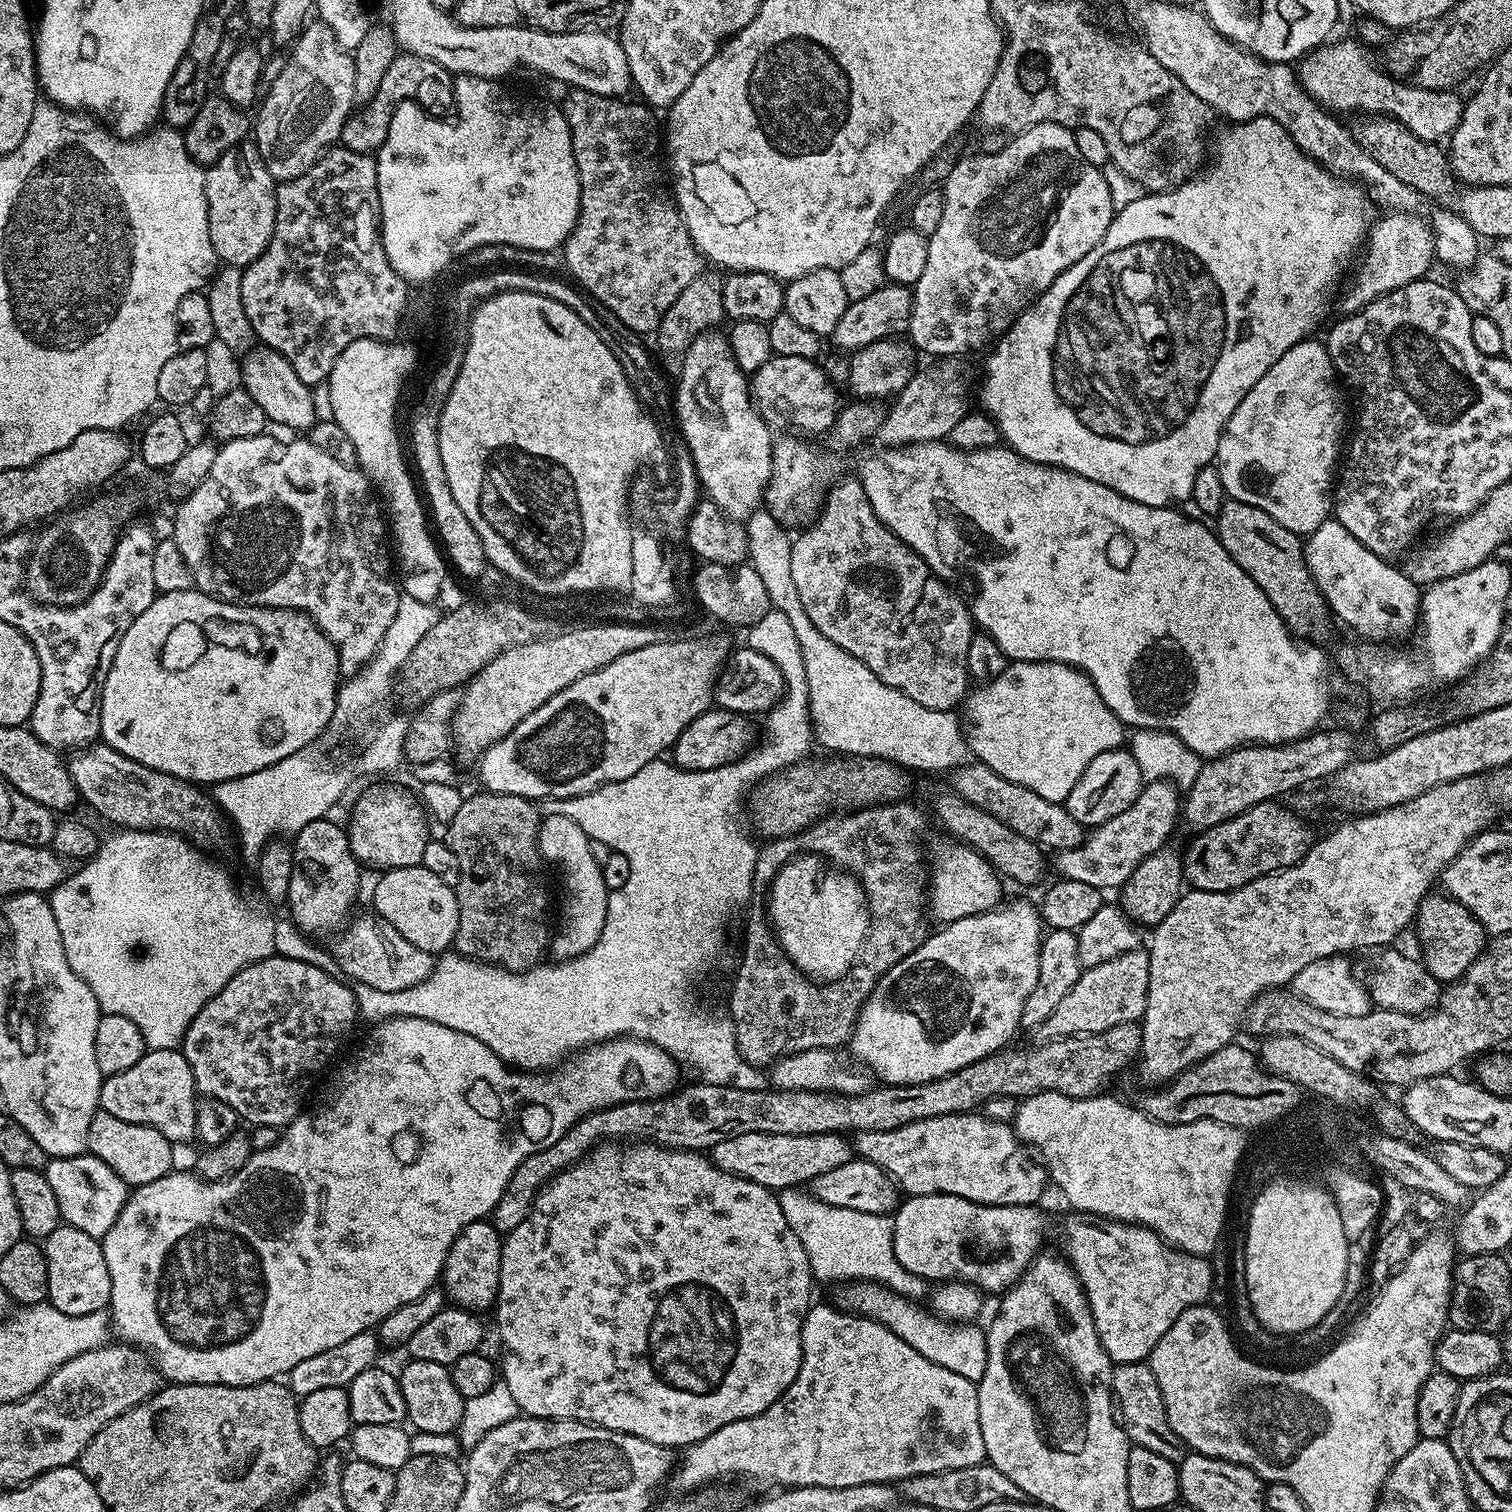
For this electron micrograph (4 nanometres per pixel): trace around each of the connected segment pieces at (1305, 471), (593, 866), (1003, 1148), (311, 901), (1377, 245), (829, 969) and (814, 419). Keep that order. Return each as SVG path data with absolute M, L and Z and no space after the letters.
M1316 338L1298 342L1254 382L1238 410L1234 410L1226 422L1218 442L1214 463L1220 471L1225 493L1233 500L1246 502L1246 506L1266 510L1274 522L1301 538L1318 530L1334 508L1334 473L1342 456L1340 439L1344 436L1344 400L1339 387L1336 367L1332 365L1327 347Z
M548 814L541 819L538 846L541 861L552 863L564 879L564 917L560 920L560 929L557 932L555 929L551 937L550 952L556 955L553 957L557 961L573 960L598 942L602 926L606 926L609 890L606 882L602 882L601 861L592 853L593 841L588 839L582 826L562 814Z
M955 1112L949 1116L922 1118L894 1130L857 1132L854 1136L854 1152L859 1159L875 1162L896 1183L901 1193L908 1196L929 1196L941 1192L990 1206L1039 1205L1044 1183L1047 1185L1050 1180L1043 1163L1028 1157L1029 1149L1017 1136L1011 1123L1003 1124L1000 1120L980 1115L976 1112Z
M332 818L315 820L295 833L291 845L292 873L287 907L292 908L293 922L312 936L339 929L349 919L348 911L360 892L362 871L360 861L350 850L347 831L341 825L339 828Z
M1384 214L1381 220L1379 217L1369 229L1366 247L1362 252L1364 261L1360 265L1357 263L1343 281L1338 296L1339 311L1344 314L1360 312L1379 296L1385 296L1415 280L1425 279L1436 255L1432 238L1431 227L1425 221L1423 224L1416 214Z
M815 854L797 856L779 871L766 907L780 948L800 972L818 982L831 982L848 972L870 927L860 881Z
M774 354L750 376L753 408L769 428L780 434L787 433L784 432L787 428L793 428L796 431L793 433L808 438L813 438L819 432L820 435L827 433L842 407L842 399L836 392L839 392L837 385L826 376L821 365L816 360L806 358L786 358Z

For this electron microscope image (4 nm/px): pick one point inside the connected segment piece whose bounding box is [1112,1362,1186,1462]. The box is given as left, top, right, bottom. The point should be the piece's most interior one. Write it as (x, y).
(1141, 1412)

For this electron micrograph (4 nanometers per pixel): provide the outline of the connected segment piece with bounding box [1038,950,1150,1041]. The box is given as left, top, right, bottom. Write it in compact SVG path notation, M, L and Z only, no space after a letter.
M1144 950L1127 952L1118 958L1110 958L1110 962L1102 962L1102 966L1083 969L1078 982L1074 982L1074 986L1070 986L1070 994L1066 994L1066 998L1062 998L1062 1002L1058 1002L1054 1014L1050 1014L1050 1018L1046 1018L1046 1022L1040 1025L1039 1035L1044 1035L1045 1041L1062 1040L1067 1036L1093 1036L1095 1032L1110 1030L1110 1026L1143 1021L1149 986L1150 958L1147 951Z

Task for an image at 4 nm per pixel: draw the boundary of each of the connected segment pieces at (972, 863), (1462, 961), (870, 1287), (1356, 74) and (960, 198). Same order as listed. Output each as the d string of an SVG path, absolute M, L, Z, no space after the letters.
M948 842L945 848L936 852L936 857L930 860L930 895L926 904L940 922L966 918L974 914L990 912L1001 903L1000 883L998 875L991 862L978 854L968 844Z
M1429 894L1420 903L1416 911L1414 929L1424 943L1422 963L1435 980L1451 982L1459 980L1462 974L1472 965L1486 947L1484 927L1476 921L1474 914L1466 910L1459 900L1452 899L1447 894Z
M852 1282L841 1288L844 1289L837 1294L836 1300L834 1299L837 1309L876 1320L894 1334L898 1334L898 1338L902 1338L902 1342L906 1342L906 1346L914 1346L914 1350L918 1350L918 1354L922 1354L922 1358L930 1358L930 1362L938 1362L938 1366L946 1366L946 1370L954 1370L954 1374L962 1374L962 1378L970 1378L977 1382L982 1378L982 1374L986 1370L988 1341L985 1329L983 1327L979 1328L979 1323L942 1320L929 1311L925 1305L924 1309L920 1302L913 1302L909 1297L900 1296L891 1288L881 1286L875 1282Z
M1356 40L1332 43L1313 48L1298 64L1300 85L1314 103L1333 114L1356 112L1355 114L1388 116L1402 122L1402 126L1406 126L1406 130L1418 138L1429 142L1444 142L1451 137L1465 106L1465 101L1455 96L1455 91L1419 88L1397 80L1377 61L1376 65L1367 46Z
M1034 124L1025 132L1017 132L1005 143L1004 148L997 153L983 153L978 156L968 156L965 160L957 159L952 165L948 179L943 181L944 205L942 219L938 230L928 237L926 250L926 267L922 270L922 278L912 288L912 317L907 335L913 349L925 352L932 358L960 358L963 352L971 348L991 345L1004 335L1004 331L1023 314L1037 298L1045 292L1074 262L1086 258L1098 242L1106 234L1114 215L1110 202L1110 186L1106 186L1106 178L1099 167L1091 165L1078 152L1073 129L1063 128L1061 124Z

